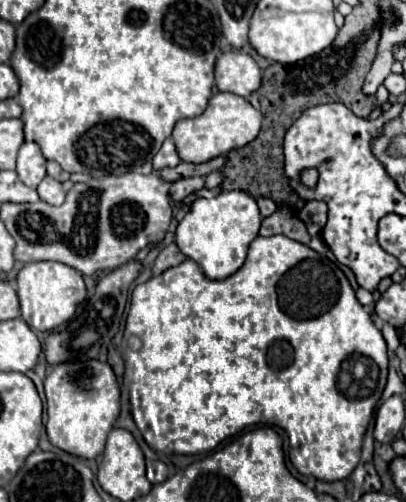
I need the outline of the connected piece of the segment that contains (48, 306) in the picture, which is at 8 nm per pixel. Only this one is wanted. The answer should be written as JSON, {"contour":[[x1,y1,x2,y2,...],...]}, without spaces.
{"contour":[[30,262,16,278,16,292,20,298,22,318,34,332,50,332,74,316,78,304,86,298,82,274,62,262]]}

